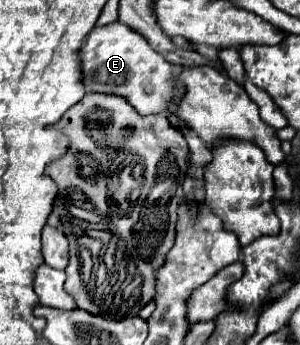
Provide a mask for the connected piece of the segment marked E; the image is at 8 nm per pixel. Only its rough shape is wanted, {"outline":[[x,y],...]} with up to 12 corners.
{"outline":[[119,21],[81,47],[89,91],[167,115],[177,67]]}

